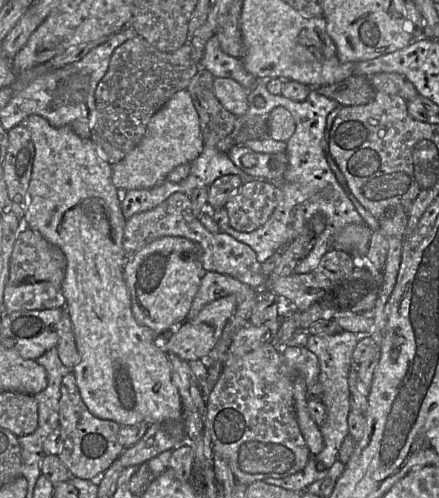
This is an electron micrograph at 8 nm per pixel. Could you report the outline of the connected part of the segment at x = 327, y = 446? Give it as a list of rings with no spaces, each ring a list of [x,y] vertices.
[[[345,330],[334,335],[309,334],[307,348],[319,360],[319,383],[323,387],[322,402],[327,410],[326,419],[320,425],[320,431],[324,439],[324,448],[319,454],[313,456],[317,462],[318,471],[329,470],[331,468],[338,459],[338,453],[344,438],[349,434],[347,420],[351,407],[348,375],[353,361],[353,352],[359,339],[360,337],[356,334]]]

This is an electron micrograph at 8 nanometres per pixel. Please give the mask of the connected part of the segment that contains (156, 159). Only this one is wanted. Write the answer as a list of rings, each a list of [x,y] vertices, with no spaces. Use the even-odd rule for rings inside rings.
[[[188,90],[176,92],[150,119],[140,142],[125,158],[112,165],[111,180],[121,193],[152,188],[177,166],[191,163],[204,149],[199,116]]]

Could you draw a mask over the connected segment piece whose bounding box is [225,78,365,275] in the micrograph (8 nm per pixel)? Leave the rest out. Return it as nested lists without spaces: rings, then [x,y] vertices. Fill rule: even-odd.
[[[256,78],[253,89],[250,89],[250,95],[255,95],[255,98],[262,97],[265,100],[265,105],[261,108],[254,105],[254,108],[258,109],[259,117],[249,120],[267,122],[270,112],[275,107],[284,107],[290,112],[295,122],[295,131],[287,141],[286,147],[288,165],[283,180],[278,183],[283,192],[283,199],[269,220],[259,229],[244,233],[229,225],[225,233],[252,248],[257,255],[257,260],[262,264],[275,252],[284,250],[291,241],[301,234],[309,233],[309,224],[314,217],[323,216],[326,220],[325,229],[316,238],[315,245],[309,254],[294,269],[294,274],[308,274],[315,271],[323,256],[332,249],[332,242],[337,232],[349,224],[364,224],[365,222],[337,181],[322,147],[327,116],[339,106],[338,102],[319,94],[312,87],[310,87],[312,90],[304,101],[296,102],[282,94],[271,94],[267,90],[266,81],[267,79]]]

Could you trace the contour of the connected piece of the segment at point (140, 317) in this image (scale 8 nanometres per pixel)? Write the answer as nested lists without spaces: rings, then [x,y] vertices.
[[[161,237],[126,260],[124,277],[136,321],[158,336],[167,335],[187,320],[205,275],[199,245],[184,237]]]

